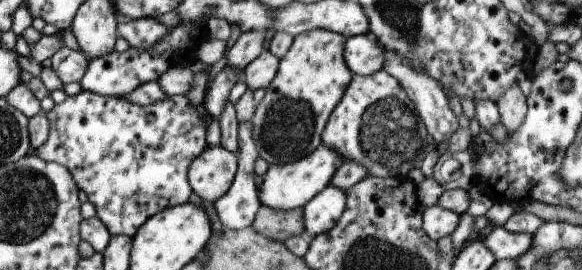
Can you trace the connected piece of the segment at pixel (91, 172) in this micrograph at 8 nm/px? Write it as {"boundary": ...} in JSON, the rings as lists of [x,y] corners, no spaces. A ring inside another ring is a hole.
{"boundary":[[[80,90],[77,94],[72,96],[65,96],[65,99],[63,99],[61,103],[54,103],[53,107],[44,113],[44,116],[48,121],[48,136],[45,138],[45,141],[33,151],[35,155],[43,161],[55,162],[66,167],[78,189],[86,193],[87,202],[91,202],[91,205],[95,208],[94,215],[102,221],[102,224],[107,228],[110,235],[126,235],[129,238],[132,238],[139,229],[139,226],[154,213],[163,211],[172,205],[176,206],[177,204],[187,202],[187,197],[189,197],[192,189],[187,183],[186,173],[193,158],[196,158],[206,148],[205,130],[213,120],[206,112],[203,104],[193,107],[185,96],[167,96],[163,101],[142,106],[131,103],[127,98],[124,98],[124,96],[97,95],[96,93],[85,90]]]}

